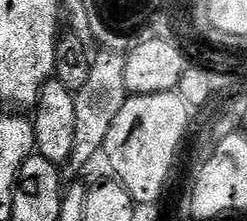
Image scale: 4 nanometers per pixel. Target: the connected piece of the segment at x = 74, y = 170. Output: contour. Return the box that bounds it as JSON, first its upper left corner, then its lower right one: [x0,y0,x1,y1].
[61,51,130,184]

